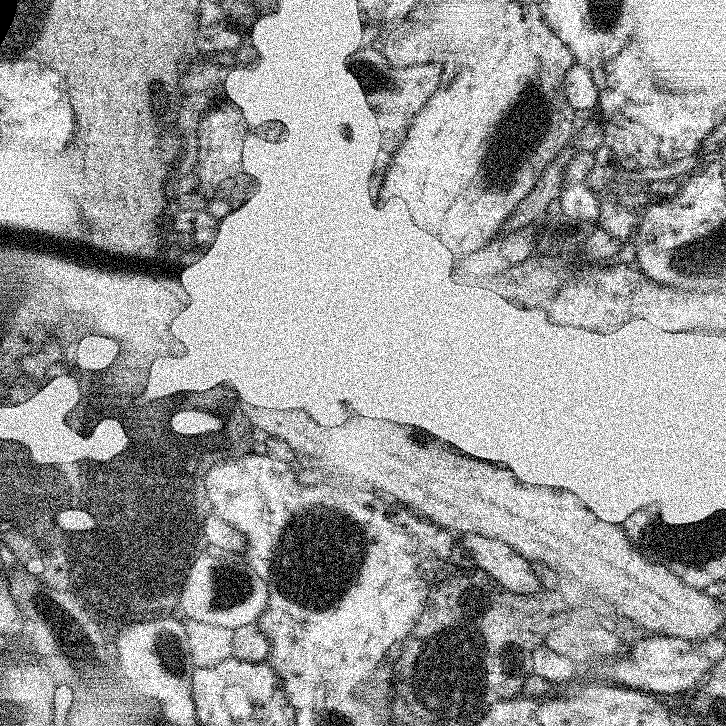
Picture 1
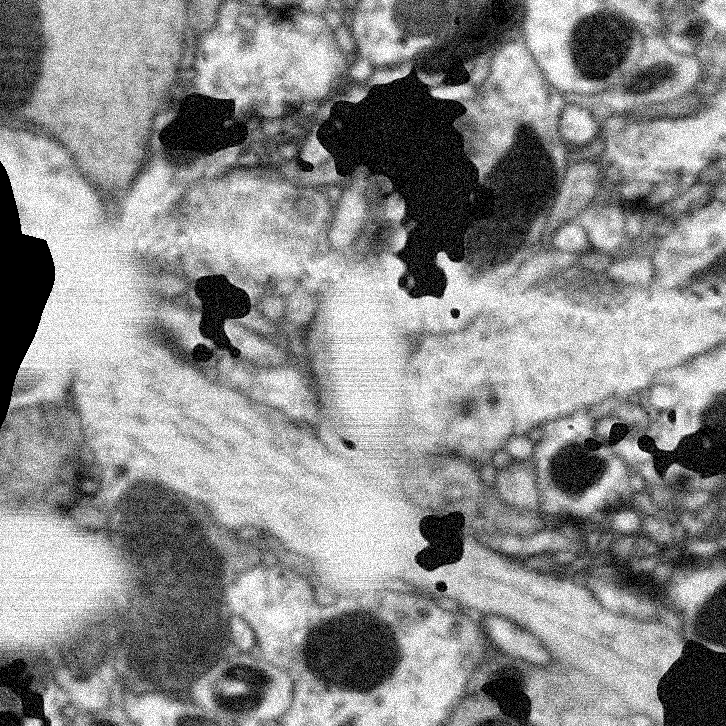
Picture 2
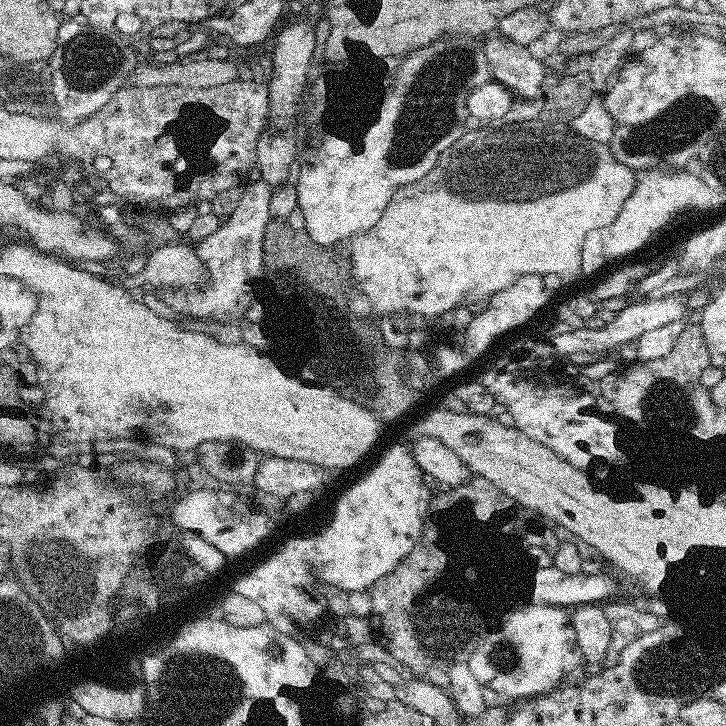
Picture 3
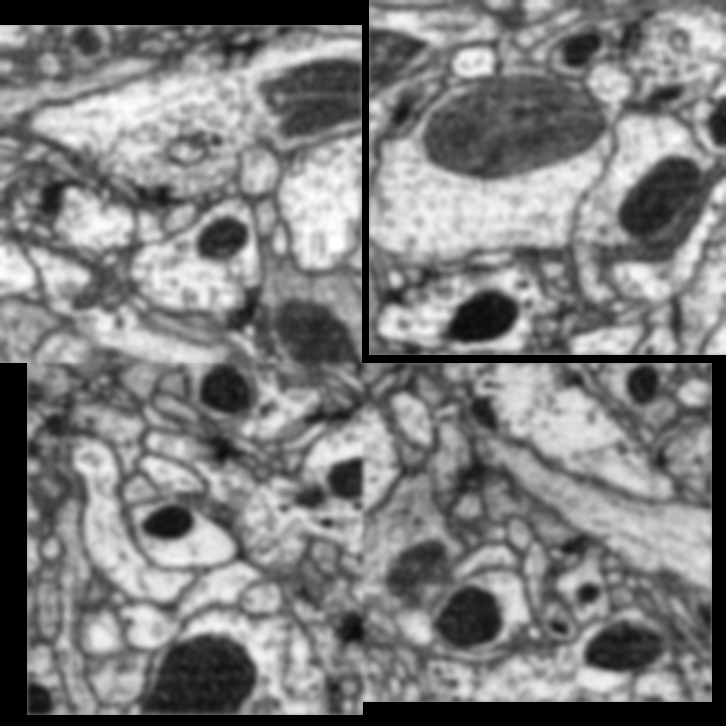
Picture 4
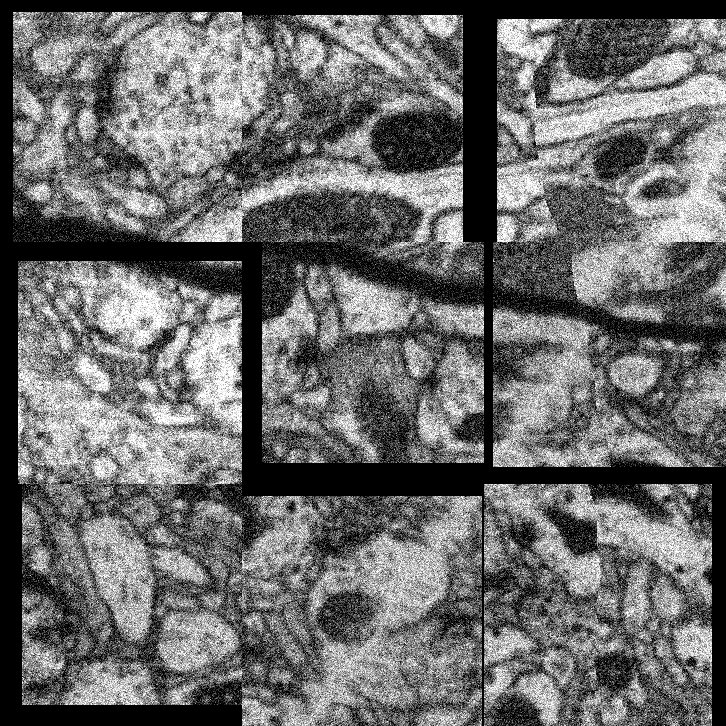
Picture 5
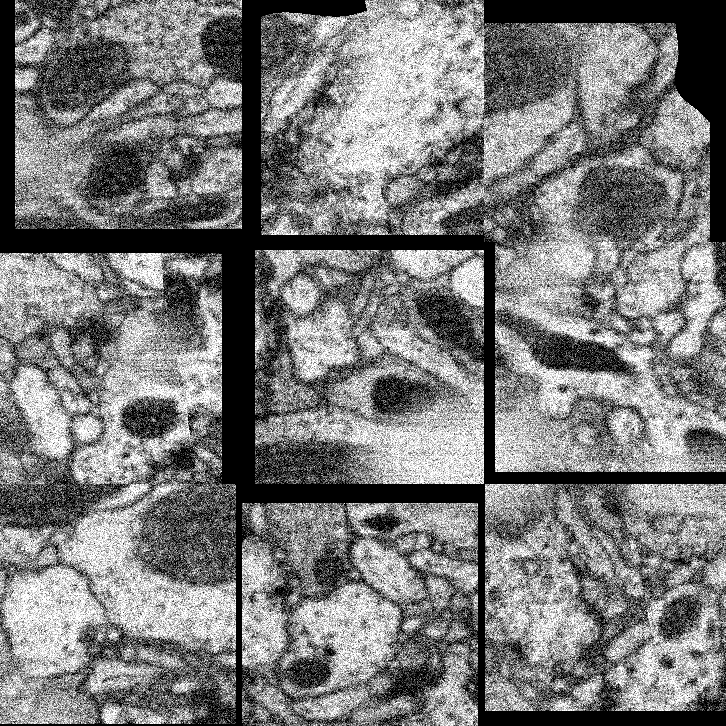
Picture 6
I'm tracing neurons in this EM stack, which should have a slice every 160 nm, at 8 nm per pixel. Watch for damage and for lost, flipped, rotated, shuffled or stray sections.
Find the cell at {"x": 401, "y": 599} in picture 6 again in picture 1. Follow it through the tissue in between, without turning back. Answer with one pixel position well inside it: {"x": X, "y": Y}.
{"x": 509, "y": 569}

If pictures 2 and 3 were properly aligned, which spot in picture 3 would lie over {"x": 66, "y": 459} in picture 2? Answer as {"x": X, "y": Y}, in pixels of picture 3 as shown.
{"x": 11, "y": 395}

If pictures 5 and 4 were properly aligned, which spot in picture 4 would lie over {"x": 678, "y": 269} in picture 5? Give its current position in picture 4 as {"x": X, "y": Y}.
{"x": 644, "y": 209}

